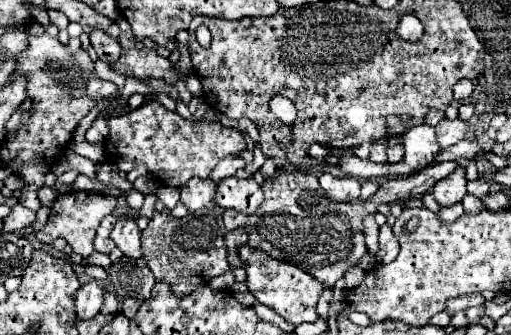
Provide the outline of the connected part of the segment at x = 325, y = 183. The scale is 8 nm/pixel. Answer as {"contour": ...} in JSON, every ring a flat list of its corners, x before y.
{"contour":[[324,173,320,177,320,185,322,185,322,189,326,191,326,195,330,199,338,199,338,201,356,199,352,195,354,189,358,189,358,193,360,193,360,181,356,181,354,177,342,177,342,179,338,179,338,177,330,175,330,173]]}

